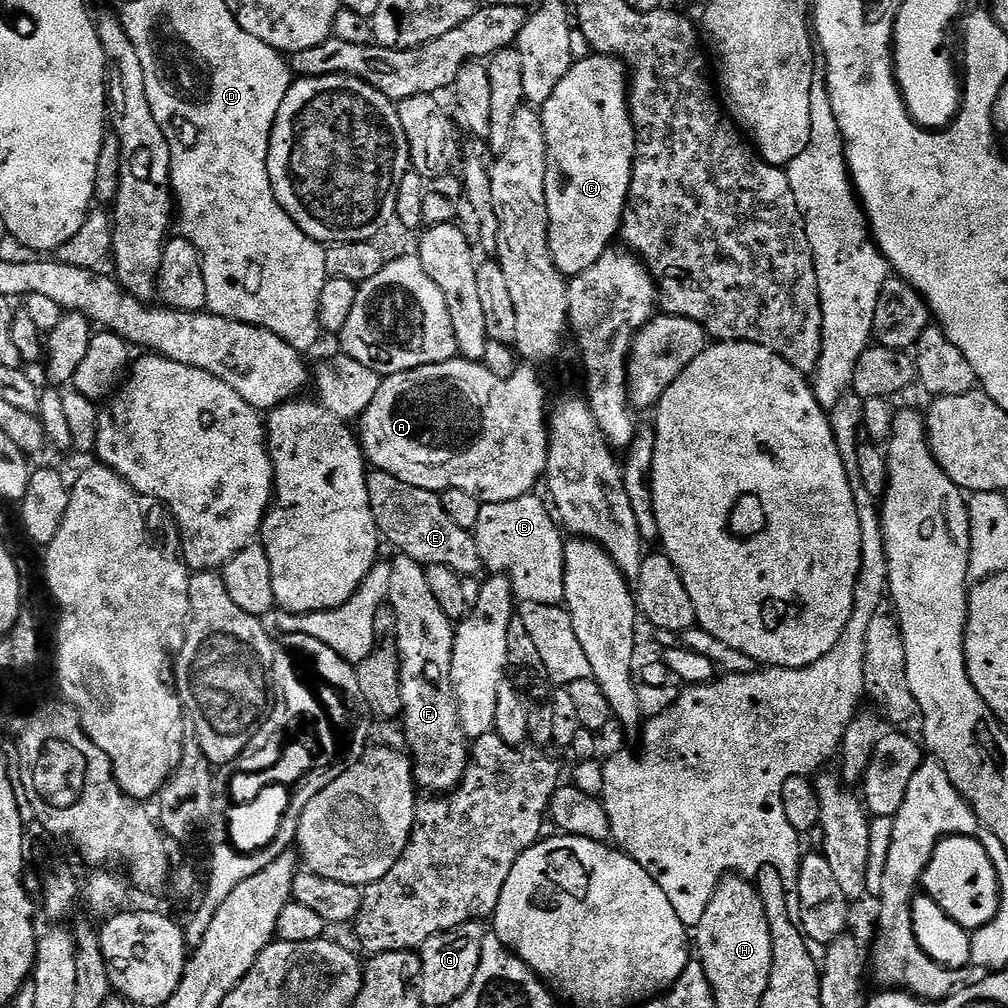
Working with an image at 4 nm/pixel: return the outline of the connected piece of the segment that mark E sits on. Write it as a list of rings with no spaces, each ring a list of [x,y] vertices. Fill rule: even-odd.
[[[379,470],[369,471],[368,493],[380,535],[397,548],[397,553],[414,558],[425,566],[446,566],[464,578],[482,572],[475,535],[469,529],[458,526],[458,522],[446,514],[443,499],[437,493],[410,486]]]

